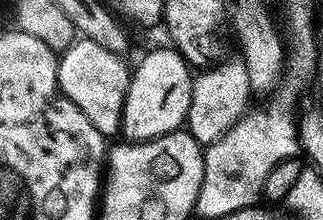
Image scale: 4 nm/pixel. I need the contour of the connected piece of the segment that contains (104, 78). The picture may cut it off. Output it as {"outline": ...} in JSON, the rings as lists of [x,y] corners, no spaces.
{"outline":[[[91,40],[75,41],[61,55],[58,75],[62,91],[80,107],[84,116],[96,124],[101,134],[116,135],[122,128],[122,110],[126,107],[126,94],[130,88],[132,70],[126,67],[121,53],[114,53]]]}

